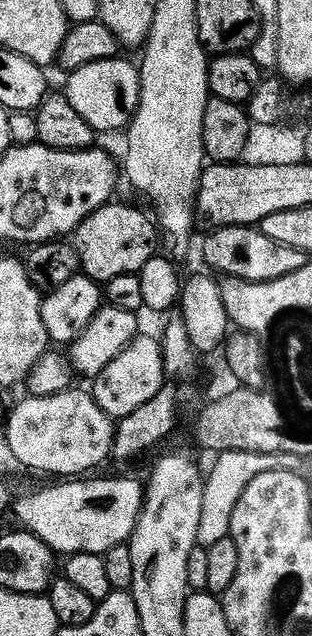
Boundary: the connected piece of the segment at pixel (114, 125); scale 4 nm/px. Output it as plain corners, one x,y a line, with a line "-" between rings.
118,55
99,59
91,63
83,63
83,67
72,70
63,86
65,98
87,119
87,123
95,131
111,132
124,130
128,126
133,113
139,104
139,87
141,75
136,64
124,61
124,56

